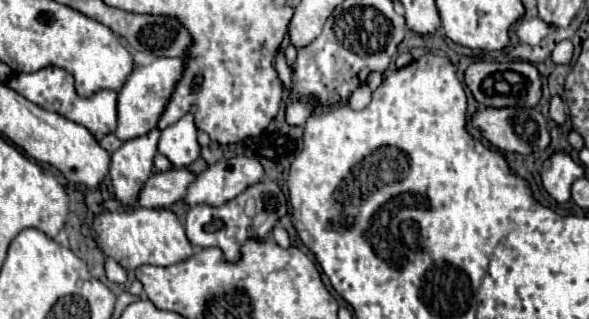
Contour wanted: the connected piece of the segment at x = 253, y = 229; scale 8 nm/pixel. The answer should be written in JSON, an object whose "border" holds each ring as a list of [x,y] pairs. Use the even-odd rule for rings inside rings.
{"border":[[[263,178],[261,182],[251,184],[245,192],[225,202],[223,206],[209,206],[209,204],[191,206],[187,212],[185,232],[193,246],[197,248],[217,246],[223,250],[225,262],[237,262],[241,258],[243,242],[247,242],[247,238],[255,238],[259,242],[269,240],[271,230],[283,216],[287,216],[287,200],[285,200],[283,190],[279,188],[277,182]],[[233,230],[235,230],[235,236],[233,236]]]}

